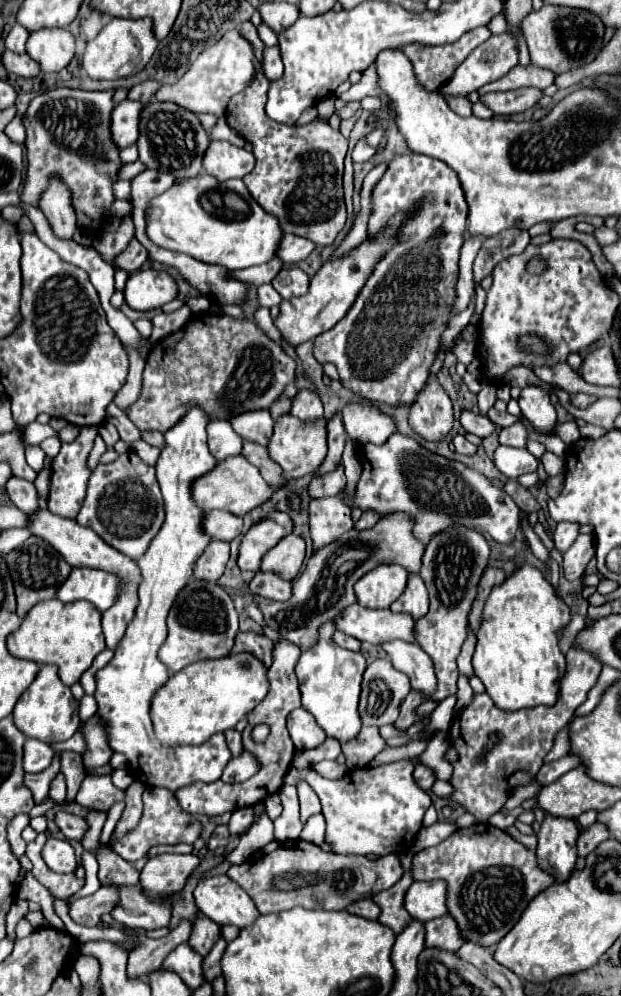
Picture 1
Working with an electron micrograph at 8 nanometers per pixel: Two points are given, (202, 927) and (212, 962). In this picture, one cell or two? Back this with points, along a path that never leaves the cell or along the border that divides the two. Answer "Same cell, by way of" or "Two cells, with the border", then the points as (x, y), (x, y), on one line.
Two cells, with the border (204, 958), (211, 952), (211, 949), (215, 946), (215, 943), (220, 939), (220, 936), (222, 936)

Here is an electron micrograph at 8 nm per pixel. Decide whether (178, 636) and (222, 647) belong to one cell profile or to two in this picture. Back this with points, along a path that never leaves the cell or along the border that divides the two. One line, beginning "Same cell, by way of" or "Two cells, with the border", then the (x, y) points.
Same cell, by way of (175, 641), (211, 639)

